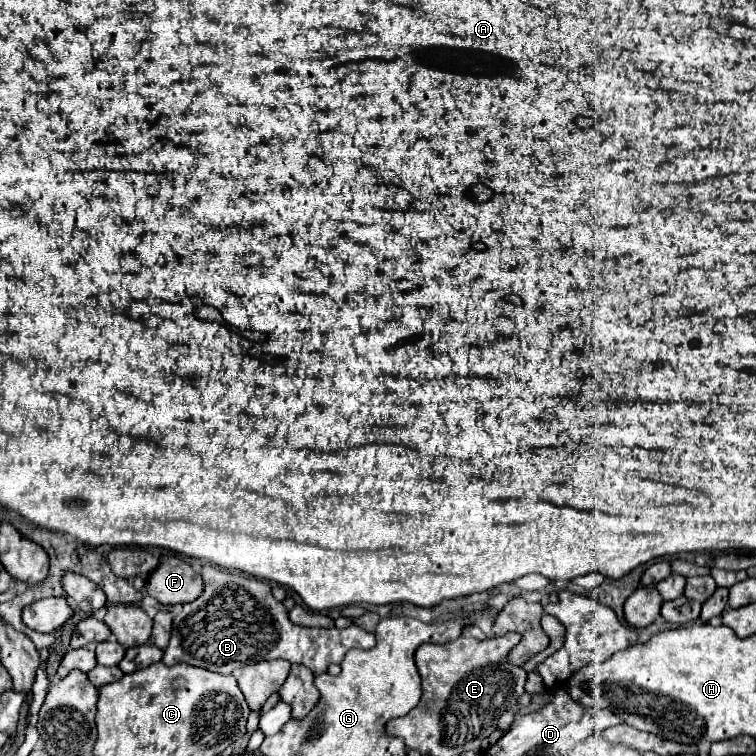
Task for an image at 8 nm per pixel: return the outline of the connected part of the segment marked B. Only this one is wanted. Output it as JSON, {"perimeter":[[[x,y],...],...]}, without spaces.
{"perimeter":[[[209,563],[201,567],[201,577],[203,595],[185,603],[183,611],[173,619],[171,641],[163,655],[165,665],[185,661],[209,671],[233,673],[249,661],[287,659],[289,663],[303,663],[319,675],[325,673],[331,663],[341,663],[349,649],[371,649],[375,645],[375,635],[357,625],[345,629],[293,625],[285,605],[271,595],[271,587],[261,579],[245,577],[235,571],[223,571]]]}

